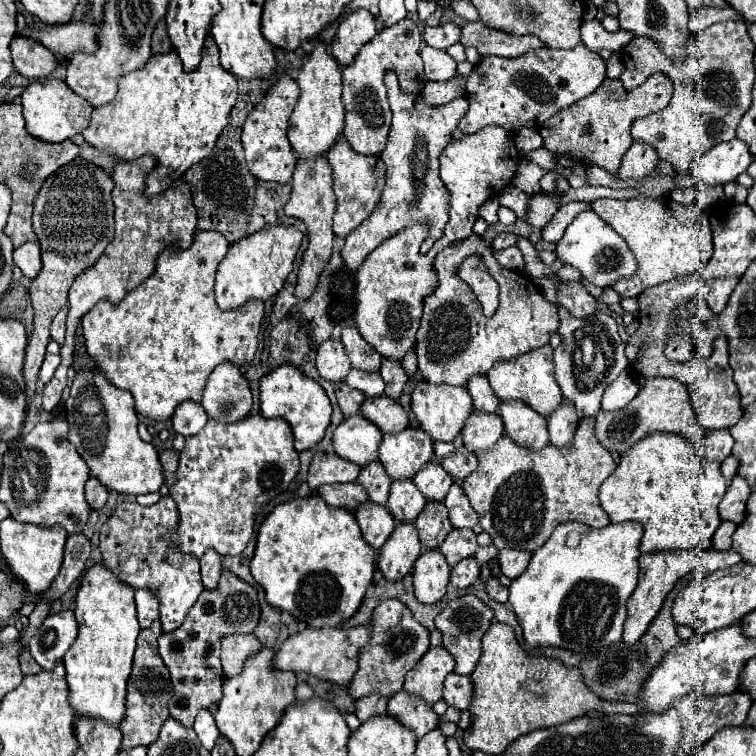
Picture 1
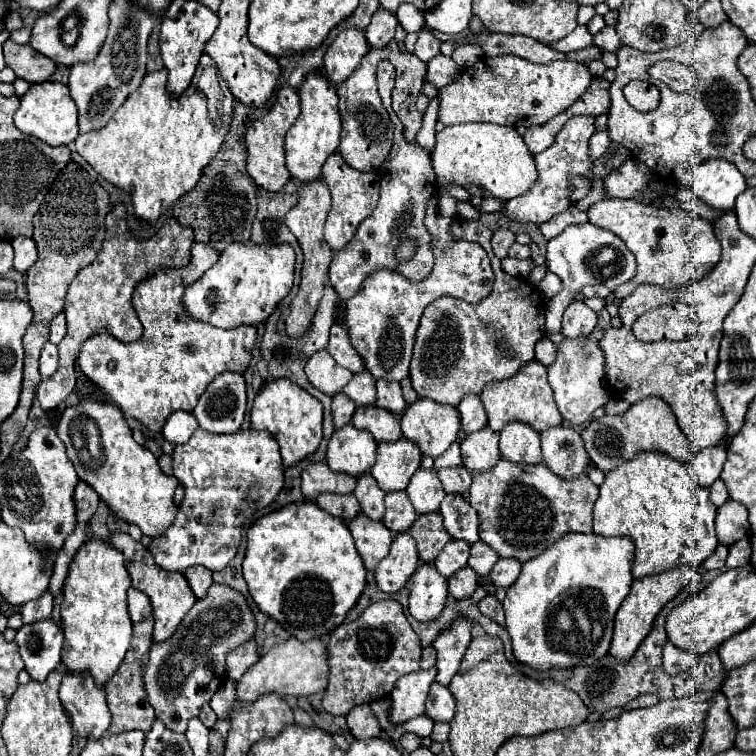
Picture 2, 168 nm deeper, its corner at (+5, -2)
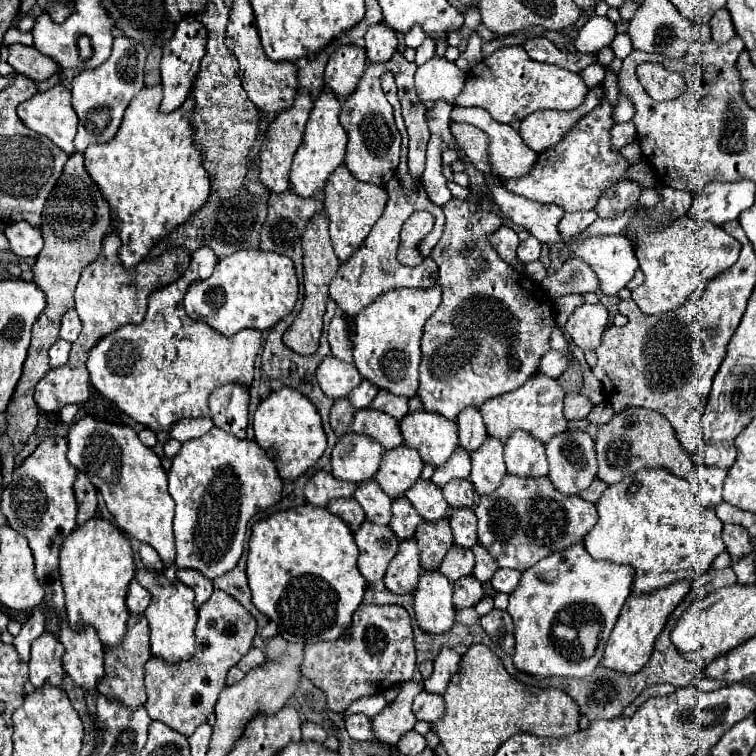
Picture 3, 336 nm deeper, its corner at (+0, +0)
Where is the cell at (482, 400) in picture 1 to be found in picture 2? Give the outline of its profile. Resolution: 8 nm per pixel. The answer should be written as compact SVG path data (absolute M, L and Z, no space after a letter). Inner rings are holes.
M469 395L463 397L459 403L459 417L461 417L461 431L463 433L473 433L477 429L483 429L487 425L487 413L485 405L479 399L479 395Z

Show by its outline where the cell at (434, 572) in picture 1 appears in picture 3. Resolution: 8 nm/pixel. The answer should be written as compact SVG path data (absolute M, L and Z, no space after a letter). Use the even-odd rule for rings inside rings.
M440 571L420 575L414 591L414 613L418 627L428 635L442 635L454 625L456 609L452 607L452 585Z

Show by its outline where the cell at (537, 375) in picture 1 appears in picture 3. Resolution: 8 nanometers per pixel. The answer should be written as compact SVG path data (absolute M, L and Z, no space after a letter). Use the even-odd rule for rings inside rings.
M534 375L532 379L528 379L528 383L524 383L524 387L512 391L512 395L502 395L500 399L488 399L488 403L480 407L480 415L484 419L490 437L506 441L512 431L522 429L532 437L536 437L538 441L548 443L554 435L568 429L568 421L562 415L562 401L564 401L564 391L556 379Z

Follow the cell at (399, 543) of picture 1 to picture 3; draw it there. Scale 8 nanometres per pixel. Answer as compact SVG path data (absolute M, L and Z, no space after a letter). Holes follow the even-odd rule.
M414 539L402 541L398 547L398 553L394 555L392 563L388 565L384 585L388 591L404 595L412 593L416 589L418 577L420 577L420 557L418 557L418 547Z

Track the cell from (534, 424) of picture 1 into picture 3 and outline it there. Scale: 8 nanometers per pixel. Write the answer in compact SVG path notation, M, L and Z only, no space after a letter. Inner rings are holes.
M514 431L504 447L504 461L510 475L516 477L546 477L548 461L544 455L544 443L528 435L526 431Z

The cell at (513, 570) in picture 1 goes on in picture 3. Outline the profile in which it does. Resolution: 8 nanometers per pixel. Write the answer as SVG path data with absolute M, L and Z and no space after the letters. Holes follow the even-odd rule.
M498 569L496 573L494 573L494 577L492 577L492 587L498 591L498 593L506 593L506 595L510 595L514 589L516 589L516 585L518 585L518 581L520 581L520 571L512 571L512 569Z

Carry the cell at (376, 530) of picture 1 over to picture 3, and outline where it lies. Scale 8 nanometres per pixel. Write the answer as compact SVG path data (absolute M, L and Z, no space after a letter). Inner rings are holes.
M364 521L354 533L354 541L360 549L358 569L362 577L374 585L384 579L386 567L398 551L398 539L388 525L376 525Z

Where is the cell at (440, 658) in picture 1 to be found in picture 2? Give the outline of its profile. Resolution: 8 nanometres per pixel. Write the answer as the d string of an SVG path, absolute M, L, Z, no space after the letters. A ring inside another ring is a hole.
M431 667L431 669L419 669L415 673L407 673L395 683L395 689L391 691L393 723L405 723L425 713L429 685L435 681L435 677L437 677L437 669Z

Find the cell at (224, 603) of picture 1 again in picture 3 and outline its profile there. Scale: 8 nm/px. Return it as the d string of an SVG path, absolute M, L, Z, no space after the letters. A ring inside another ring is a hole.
M214 591L210 601L198 609L196 623L196 653L176 667L160 663L160 659L150 659L146 663L146 711L152 719L158 719L172 727L174 731L190 737L192 731L206 723L208 715L214 713L218 693L226 685L226 673L234 667L244 653L252 647L256 635L256 619L228 593Z

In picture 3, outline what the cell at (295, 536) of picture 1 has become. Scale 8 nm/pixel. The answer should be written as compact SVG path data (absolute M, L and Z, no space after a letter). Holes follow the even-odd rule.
M306 503L302 507L278 511L252 525L246 563L246 577L252 591L252 603L260 613L264 613L270 621L278 625L278 633L288 643L308 645L316 641L336 641L348 631L352 615L368 587L366 579L358 571L356 559L358 547L354 543L352 531L340 517L332 515L326 507Z

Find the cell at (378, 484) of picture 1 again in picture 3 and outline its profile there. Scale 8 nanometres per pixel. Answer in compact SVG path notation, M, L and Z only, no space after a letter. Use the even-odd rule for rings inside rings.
M368 479L360 483L354 491L354 499L364 509L368 521L378 525L388 525L392 519L392 499L380 489L380 485L374 479Z

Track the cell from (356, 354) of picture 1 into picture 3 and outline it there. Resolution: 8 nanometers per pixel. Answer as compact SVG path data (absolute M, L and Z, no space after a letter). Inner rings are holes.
M340 313L334 315L328 327L328 343L332 349L332 355L342 359L342 361L352 361L352 345L346 333L346 321L342 319Z

